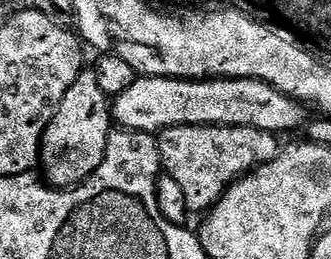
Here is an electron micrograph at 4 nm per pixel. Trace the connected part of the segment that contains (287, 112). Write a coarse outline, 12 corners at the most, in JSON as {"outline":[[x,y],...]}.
{"outline":[[140,76],[117,127],[237,126],[284,136],[305,103],[253,78]]}

